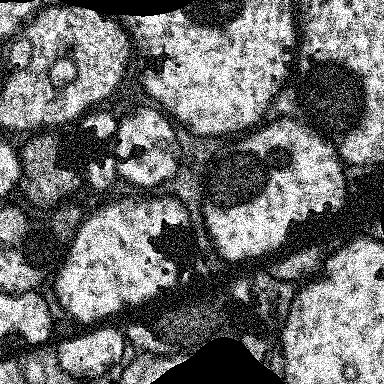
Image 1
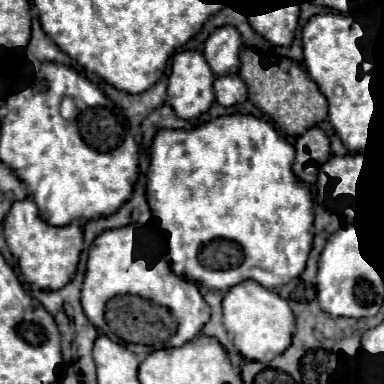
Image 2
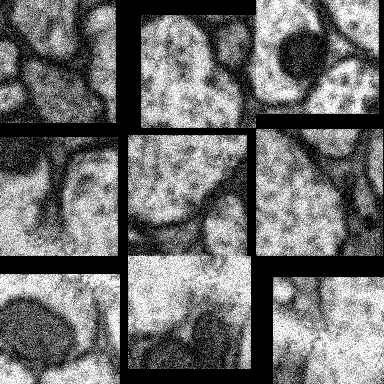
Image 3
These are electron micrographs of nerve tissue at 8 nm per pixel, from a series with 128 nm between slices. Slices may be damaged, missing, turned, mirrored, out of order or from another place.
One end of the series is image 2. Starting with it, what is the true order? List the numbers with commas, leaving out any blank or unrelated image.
2, 3, 1

